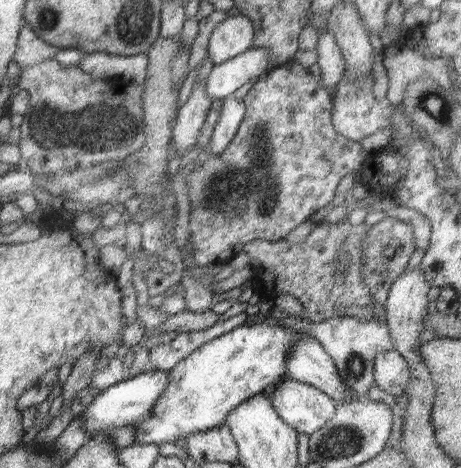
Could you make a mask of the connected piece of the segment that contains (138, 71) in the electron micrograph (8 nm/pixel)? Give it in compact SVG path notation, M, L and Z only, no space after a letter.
M102 51L86 53L78 63L78 68L94 79L112 79L124 77L130 82L142 84L148 73L148 57L146 53L138 55L112 55Z

